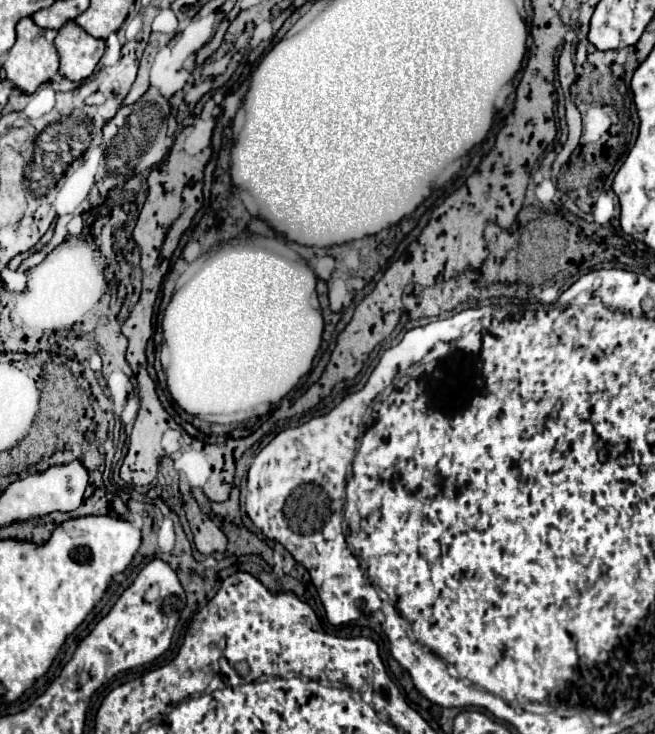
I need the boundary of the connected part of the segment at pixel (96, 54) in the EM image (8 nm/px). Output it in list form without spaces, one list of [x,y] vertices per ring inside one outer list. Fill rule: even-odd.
[[[67,22],[59,28],[55,38],[55,48],[61,58],[59,74],[73,82],[83,82],[89,78],[105,52],[105,40],[89,36],[75,22]]]

